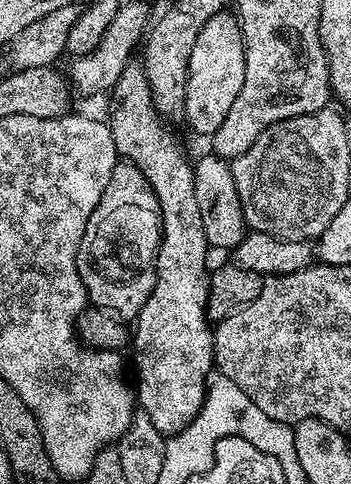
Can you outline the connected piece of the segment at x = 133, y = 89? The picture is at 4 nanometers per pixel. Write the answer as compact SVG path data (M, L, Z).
M130 62L124 67L124 73L110 89L111 96L112 109L106 115L106 123L114 138L116 155L144 171L160 203L162 235L156 255L156 281L146 306L135 317L130 352L136 355L136 376L140 379L134 384L139 407L159 432L171 438L190 426L200 412L208 375L214 371L214 328L206 307L210 245L202 226L202 210L198 210L193 165L190 160L188 164L183 150L168 133L169 125L156 113L139 63Z

